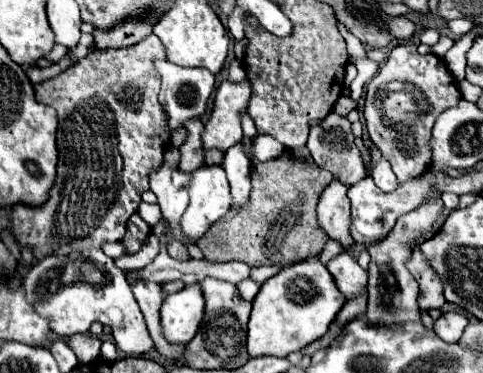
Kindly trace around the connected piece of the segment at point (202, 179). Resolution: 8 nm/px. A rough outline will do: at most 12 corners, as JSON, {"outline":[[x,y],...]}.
{"outline":[[223,167],[193,171],[181,229],[191,243],[229,213]]}

